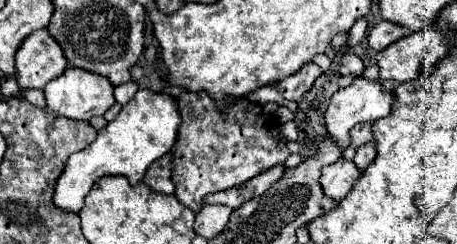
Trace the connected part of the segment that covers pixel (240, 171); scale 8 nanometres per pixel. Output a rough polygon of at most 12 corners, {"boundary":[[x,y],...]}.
{"boundary":[[180,93],[176,197],[202,197],[282,165],[280,121],[260,103],[224,113]]}

